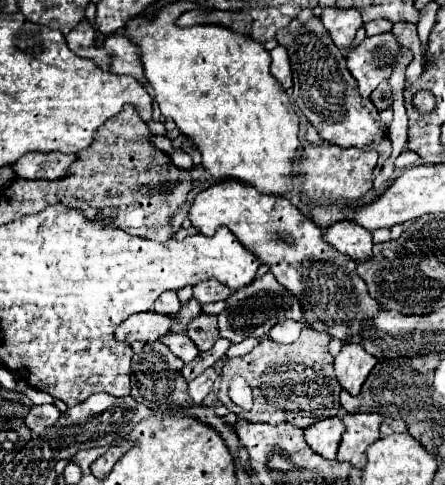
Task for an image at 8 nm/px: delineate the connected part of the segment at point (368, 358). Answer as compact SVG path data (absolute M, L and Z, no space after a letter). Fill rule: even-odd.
M346 344L342 346L340 354L334 358L334 370L340 386L356 396L368 378L370 370L374 368L376 358L368 354L360 344Z

